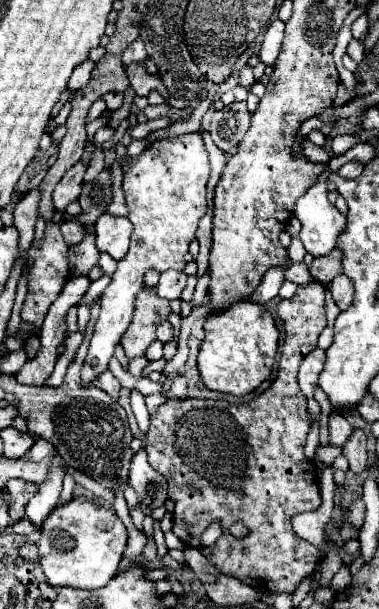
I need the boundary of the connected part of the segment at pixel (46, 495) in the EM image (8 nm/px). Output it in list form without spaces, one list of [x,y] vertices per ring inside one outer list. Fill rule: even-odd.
[[[56,456],[56,458],[52,460],[52,474],[50,474],[48,482],[44,482],[44,484],[40,486],[40,490],[36,492],[36,496],[32,496],[30,502],[26,504],[26,518],[28,518],[36,528],[42,526],[44,518],[46,518],[46,516],[50,514],[50,510],[58,504],[58,496],[60,496],[60,490],[62,490],[62,478],[64,478],[64,474],[62,474],[62,470],[60,470],[62,464],[64,464],[64,462],[62,462],[60,456]]]

